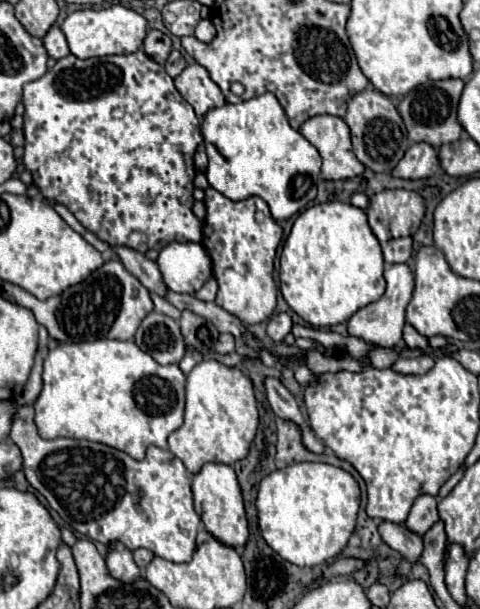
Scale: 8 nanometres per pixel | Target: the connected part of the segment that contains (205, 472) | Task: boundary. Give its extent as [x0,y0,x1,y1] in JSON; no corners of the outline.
[191,462,249,548]

